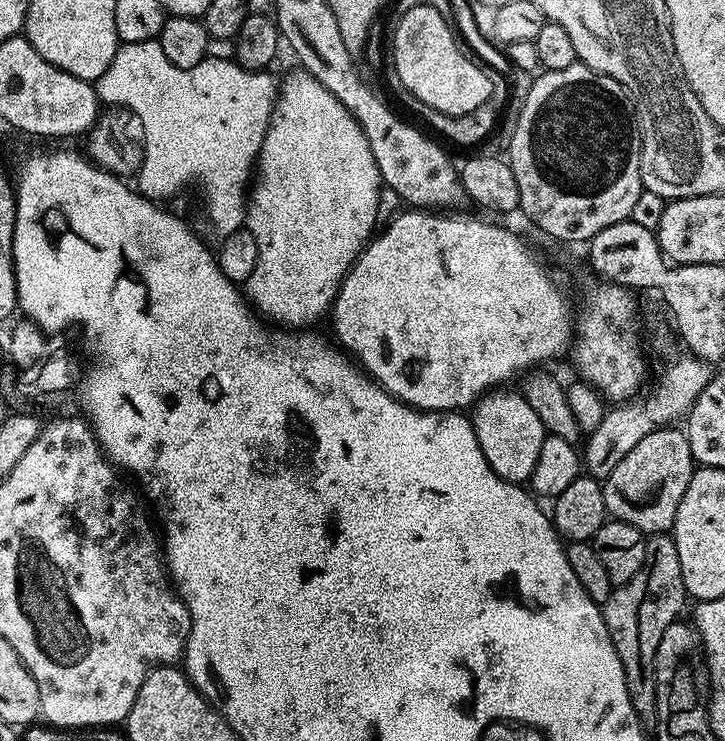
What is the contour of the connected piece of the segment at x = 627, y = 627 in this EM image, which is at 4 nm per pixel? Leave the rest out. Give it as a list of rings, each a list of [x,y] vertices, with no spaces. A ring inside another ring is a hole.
[[[656,534],[650,544],[656,549],[649,551],[644,564],[630,578],[630,582],[613,587],[608,600],[602,605],[606,630],[612,639],[614,650],[622,664],[626,678],[626,690],[632,699],[632,708],[641,725],[656,723],[656,655],[662,634],[677,623],[680,611],[684,608],[686,593],[682,578],[682,562],[678,562],[678,550],[668,534]]]

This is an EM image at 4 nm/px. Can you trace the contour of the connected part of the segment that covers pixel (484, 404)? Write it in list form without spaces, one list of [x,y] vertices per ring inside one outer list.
[[[504,390],[489,391],[489,396],[481,395],[475,401],[476,409],[470,412],[472,429],[478,438],[478,446],[482,446],[486,462],[490,462],[500,479],[520,484],[531,477],[546,433],[538,414],[523,394],[500,391]]]

